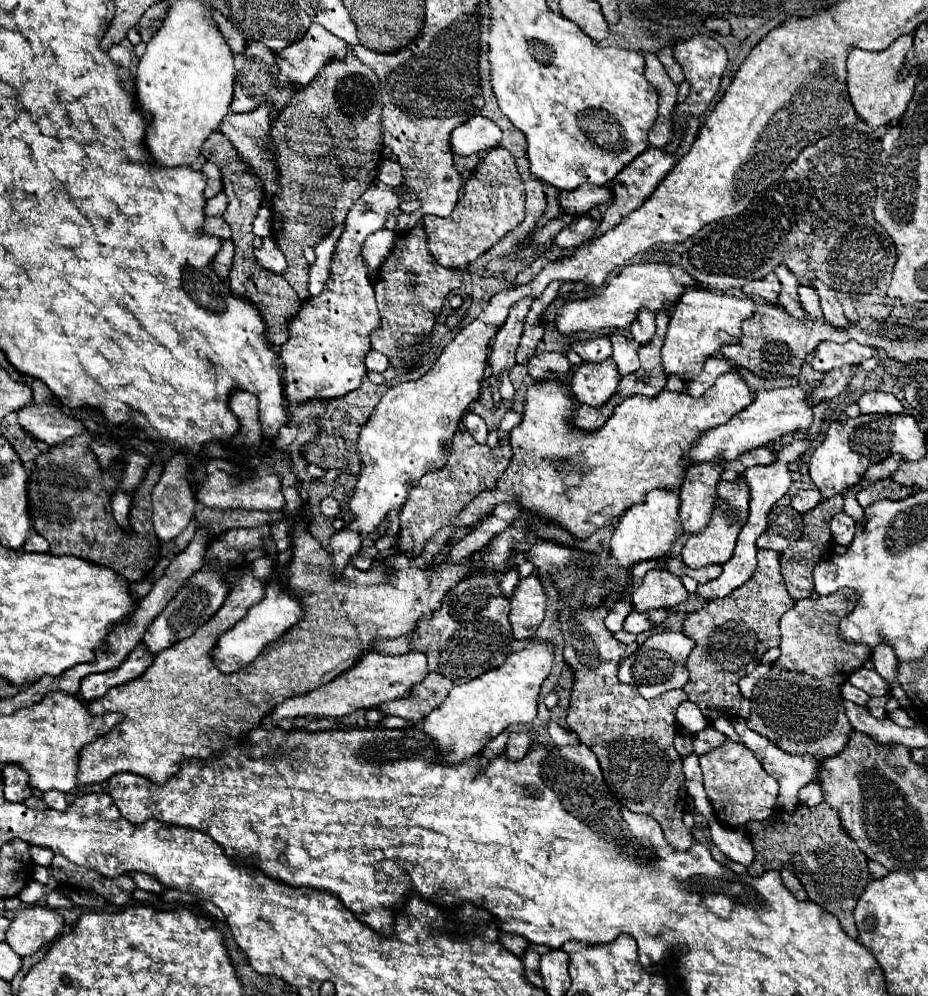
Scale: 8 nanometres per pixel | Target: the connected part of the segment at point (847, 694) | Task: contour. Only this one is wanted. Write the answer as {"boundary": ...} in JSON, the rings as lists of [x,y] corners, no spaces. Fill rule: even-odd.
{"boundary":[[[844,681],[842,687],[840,687],[840,691],[842,691],[844,699],[850,699],[850,701],[854,701],[858,705],[866,705],[866,701],[868,701],[868,693],[864,693],[862,689],[854,687],[850,681]]]}

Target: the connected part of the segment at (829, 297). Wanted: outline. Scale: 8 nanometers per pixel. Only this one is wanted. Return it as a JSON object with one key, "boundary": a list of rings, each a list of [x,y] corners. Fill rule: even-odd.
{"boundary":[[[818,279],[814,281],[812,287],[818,291],[820,305],[822,305],[822,311],[824,311],[824,319],[828,323],[834,323],[834,327],[848,327],[848,319],[842,313],[842,307],[836,299],[836,293],[830,287],[822,285],[822,281],[818,281]]]}

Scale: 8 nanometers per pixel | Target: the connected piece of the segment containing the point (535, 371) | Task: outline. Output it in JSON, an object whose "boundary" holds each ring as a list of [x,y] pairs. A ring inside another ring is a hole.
{"boundary":[[[536,353],[528,361],[528,373],[536,381],[546,381],[550,375],[566,377],[570,371],[570,361],[560,353]]]}

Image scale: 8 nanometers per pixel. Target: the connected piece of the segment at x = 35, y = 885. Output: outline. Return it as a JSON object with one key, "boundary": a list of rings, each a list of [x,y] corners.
{"boundary":[[[30,881],[30,885],[26,885],[26,889],[22,889],[22,893],[18,897],[22,903],[34,905],[44,897],[44,893],[46,893],[46,885],[42,885],[38,881]]]}

